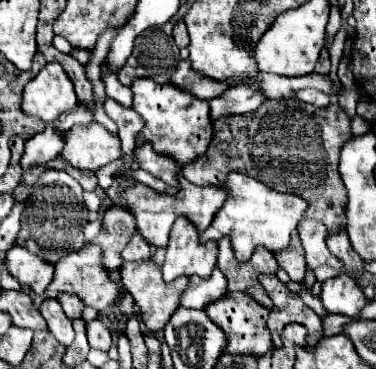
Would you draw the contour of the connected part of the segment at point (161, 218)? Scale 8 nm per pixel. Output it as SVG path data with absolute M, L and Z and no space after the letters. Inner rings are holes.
M179 179L181 181L181 189L177 195L167 195L167 193L159 193L151 187L145 187L141 183L129 185L125 189L125 205L127 209L131 209L137 217L137 229L141 231L141 235L149 241L155 243L157 247L165 247L169 241L169 233L173 227L173 221L179 215L185 215L189 221L195 221L199 233L203 233L207 229L207 225L213 221L215 213L219 211L219 207L223 205L229 189L225 185L193 185L187 179Z

